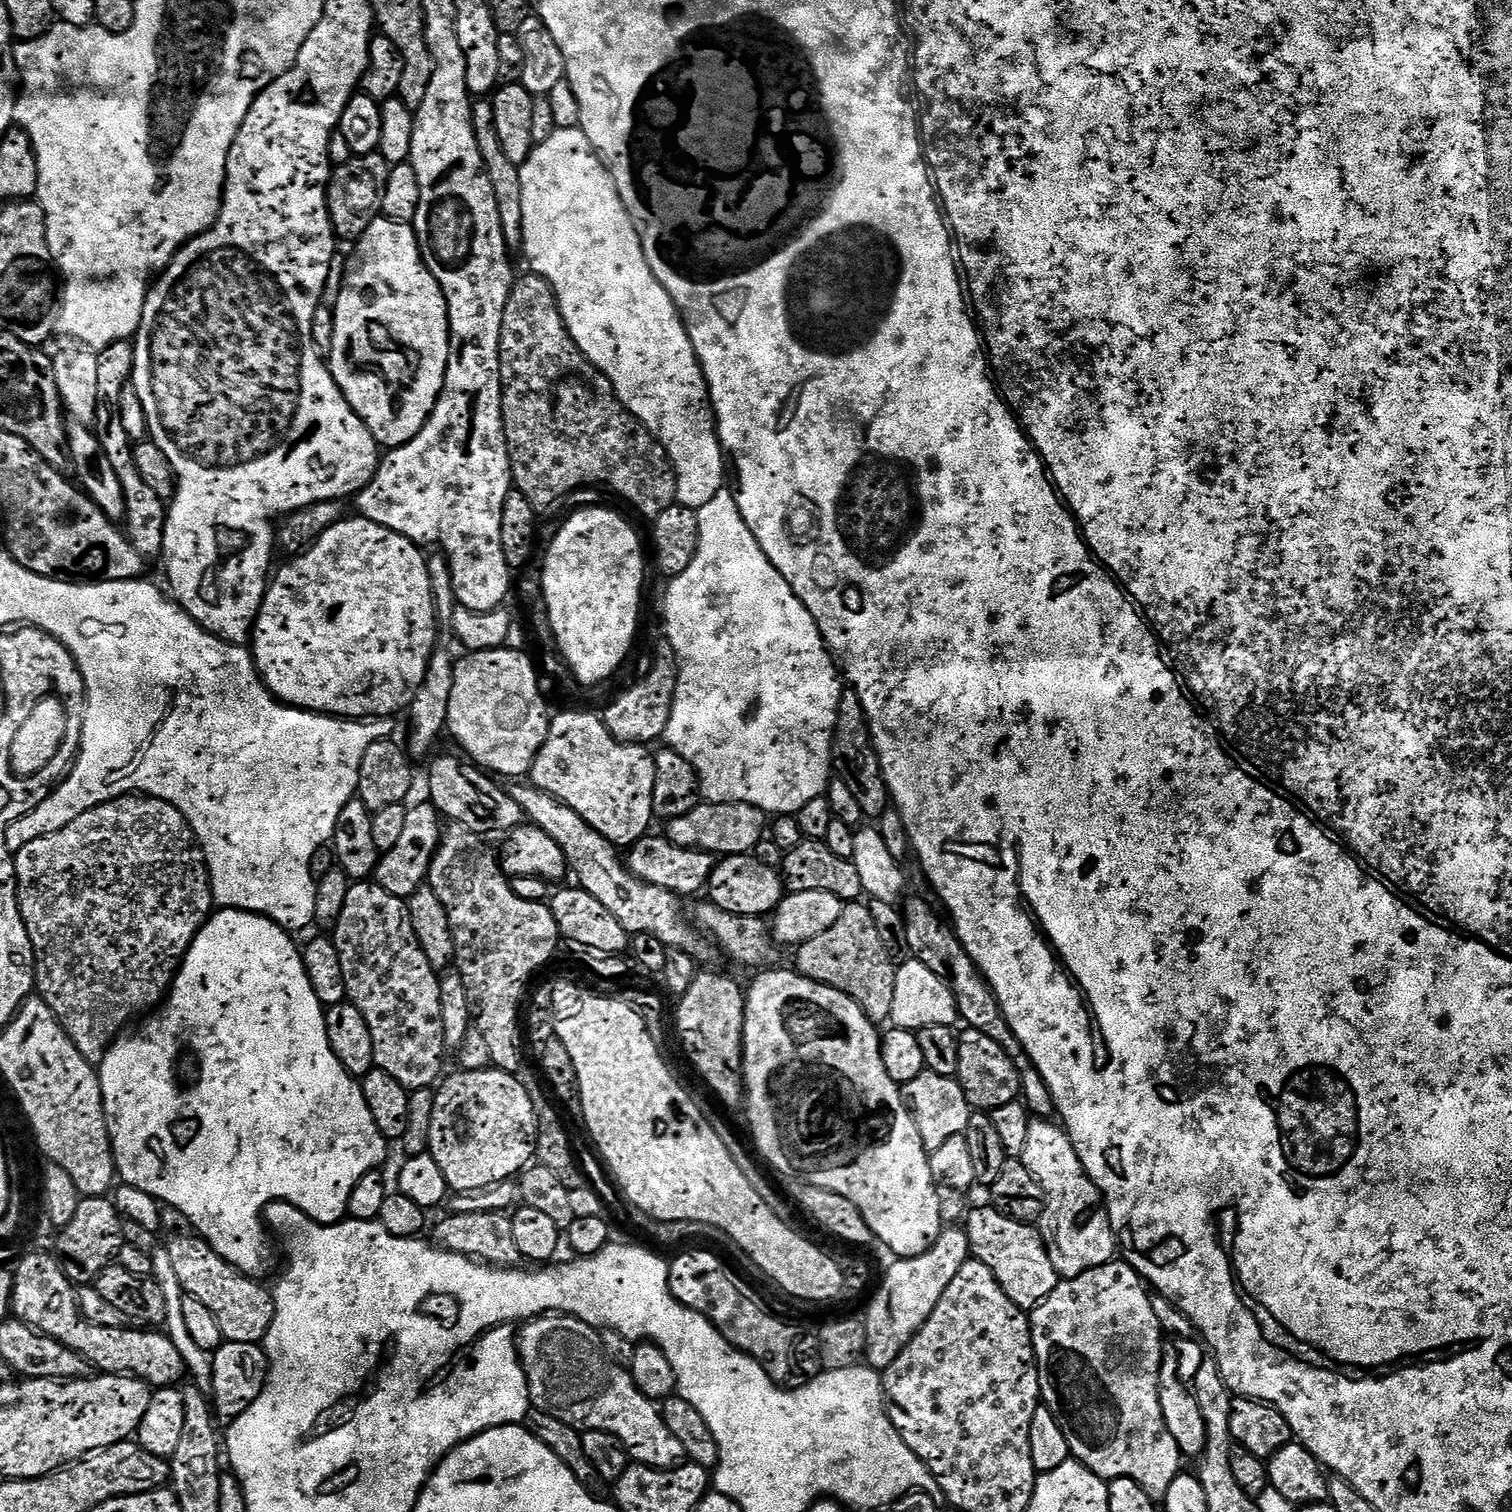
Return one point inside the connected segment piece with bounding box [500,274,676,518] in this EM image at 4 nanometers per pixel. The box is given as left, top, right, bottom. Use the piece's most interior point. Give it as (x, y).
(565, 427)

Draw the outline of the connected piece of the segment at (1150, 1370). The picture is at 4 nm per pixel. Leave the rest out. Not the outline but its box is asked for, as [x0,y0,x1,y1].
[1030,1262,1182,1498]

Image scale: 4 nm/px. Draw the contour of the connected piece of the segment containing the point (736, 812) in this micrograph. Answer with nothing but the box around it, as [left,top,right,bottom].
[666,802,769,858]

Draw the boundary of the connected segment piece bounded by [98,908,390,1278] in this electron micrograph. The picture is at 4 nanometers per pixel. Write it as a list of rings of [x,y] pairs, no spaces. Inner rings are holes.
[[[237,908],[213,911],[208,921],[198,930],[190,950],[184,955],[180,969],[172,980],[172,987],[159,1009],[160,1016],[149,1015],[143,1021],[145,1024],[141,1026],[140,1032],[129,1031],[117,1036],[98,1065],[104,1117],[112,1139],[117,1177],[123,1183],[138,1186],[138,1190],[146,1190],[146,1194],[159,1200],[161,1205],[169,1204],[174,1206],[174,1210],[182,1210],[182,1214],[190,1218],[195,1235],[205,1240],[222,1259],[233,1264],[239,1272],[253,1278],[264,1278],[272,1268],[272,1244],[268,1241],[270,1232],[264,1217],[269,1204],[290,1204],[319,1224],[336,1224],[345,1219],[354,1186],[358,1186],[366,1173],[377,1171],[381,1167],[380,1163],[387,1158],[390,1148],[390,1142],[380,1133],[374,1122],[374,1114],[370,1114],[370,1106],[366,1106],[366,1098],[357,1077],[351,1076],[342,1066],[342,1062],[338,1062],[330,1046],[330,1038],[326,1034],[325,1005],[320,1003],[318,994],[314,994],[310,978],[306,978],[301,949],[298,944],[296,948],[295,942],[288,936],[291,936],[289,929],[275,924],[269,916],[243,912]],[[184,1048],[192,1048],[196,1055],[196,1064],[200,1067],[200,1077],[193,1088],[183,1088],[176,1077],[176,1067],[180,1064],[180,1055]]]

